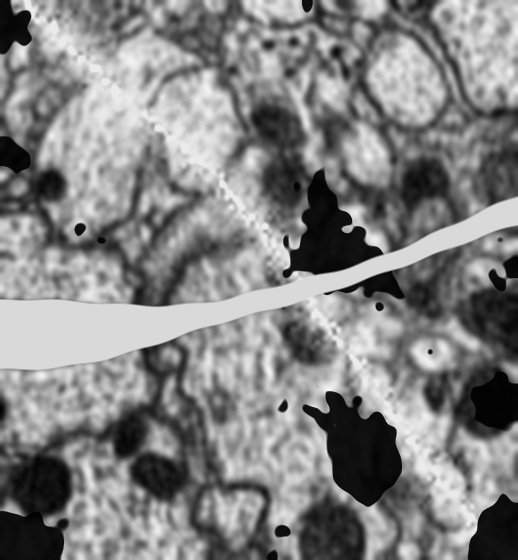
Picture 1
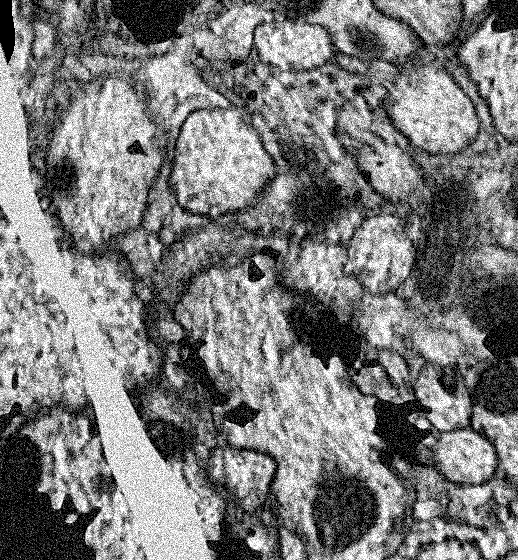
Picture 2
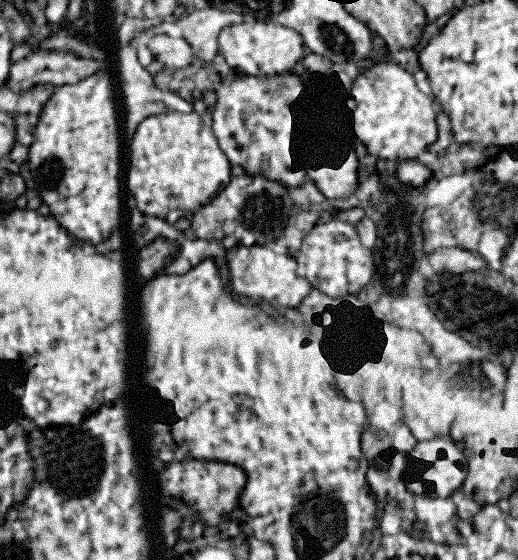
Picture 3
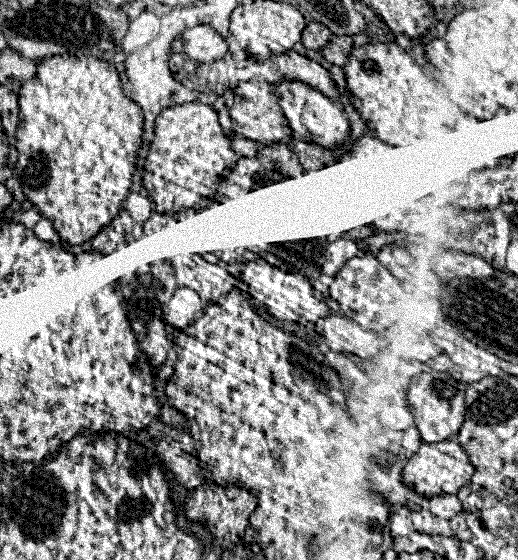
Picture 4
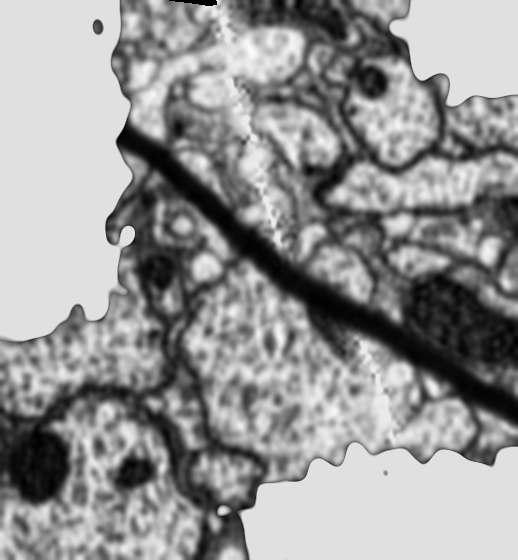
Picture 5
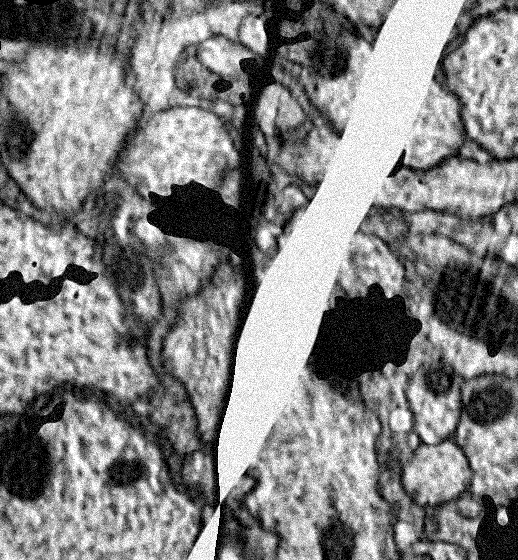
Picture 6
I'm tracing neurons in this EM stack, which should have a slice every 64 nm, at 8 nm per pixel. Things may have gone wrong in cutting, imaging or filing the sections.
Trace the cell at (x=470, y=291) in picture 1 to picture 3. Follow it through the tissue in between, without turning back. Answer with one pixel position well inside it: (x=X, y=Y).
(x=447, y=260)

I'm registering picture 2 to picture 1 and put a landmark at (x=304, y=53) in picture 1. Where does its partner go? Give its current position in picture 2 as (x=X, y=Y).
(x=324, y=93)

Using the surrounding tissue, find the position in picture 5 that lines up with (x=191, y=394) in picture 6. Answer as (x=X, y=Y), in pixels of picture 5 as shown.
(x=201, y=387)

